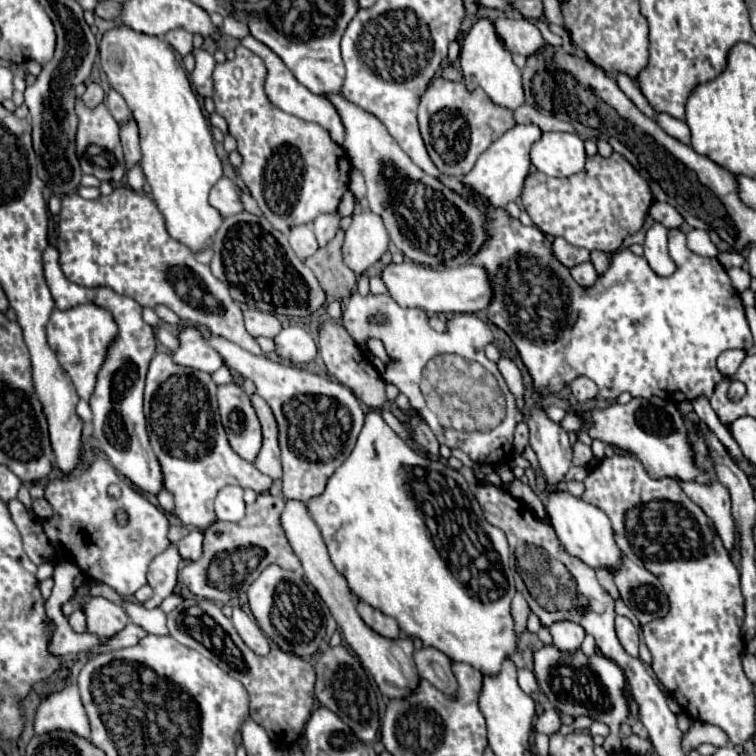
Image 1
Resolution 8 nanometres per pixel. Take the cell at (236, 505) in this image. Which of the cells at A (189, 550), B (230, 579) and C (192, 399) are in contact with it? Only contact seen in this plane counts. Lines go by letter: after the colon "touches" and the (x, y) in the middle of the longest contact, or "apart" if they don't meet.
A: apart
B: touches (235, 521)
C: touches (218, 492)

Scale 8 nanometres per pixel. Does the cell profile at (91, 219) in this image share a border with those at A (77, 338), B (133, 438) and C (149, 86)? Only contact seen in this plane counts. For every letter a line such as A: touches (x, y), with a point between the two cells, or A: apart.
A: apart
B: touches (93, 286)
C: touches (166, 228)

